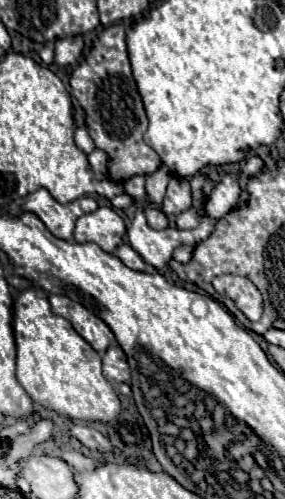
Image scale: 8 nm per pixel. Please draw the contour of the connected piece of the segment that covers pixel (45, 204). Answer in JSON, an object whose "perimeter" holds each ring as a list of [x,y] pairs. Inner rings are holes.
{"perimeter":[[[40,188],[28,194],[22,204],[24,212],[34,212],[46,224],[46,228],[56,238],[62,238],[62,240],[72,240],[76,220],[97,208],[97,202],[89,196],[81,197],[68,204],[60,204],[50,196],[46,188]]]}

